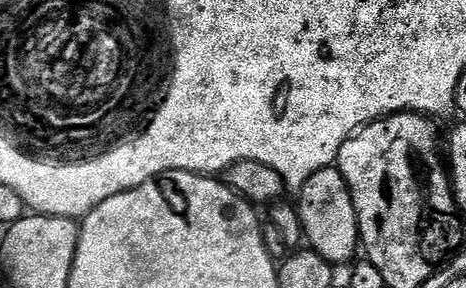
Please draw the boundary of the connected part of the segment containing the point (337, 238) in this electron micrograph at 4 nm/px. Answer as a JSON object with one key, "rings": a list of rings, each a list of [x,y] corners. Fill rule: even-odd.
{"rings":[[[334,166],[324,168],[316,172],[316,176],[308,180],[308,184],[304,184],[297,198],[298,216],[302,221],[302,232],[309,249],[315,250],[320,256],[324,256],[324,260],[332,264],[346,261],[349,263],[355,257],[353,254],[359,253],[360,239],[356,208],[352,204],[352,196],[348,192],[344,176]]]}

